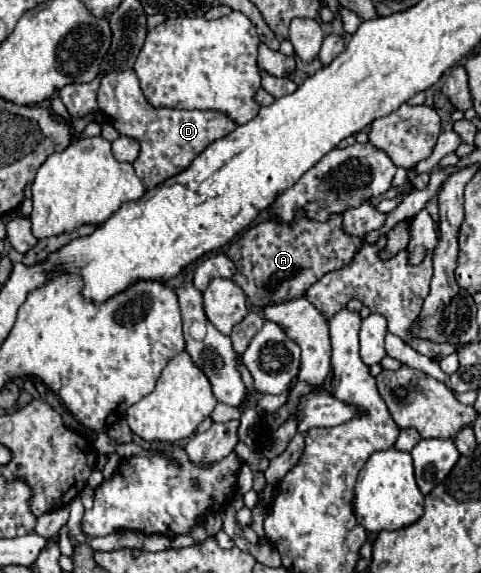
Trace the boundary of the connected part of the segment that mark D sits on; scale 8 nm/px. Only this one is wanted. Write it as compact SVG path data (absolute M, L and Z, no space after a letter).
M134 70L110 72L102 78L98 88L98 108L110 118L118 128L120 136L130 136L140 142L140 156L134 162L136 176L142 180L146 190L160 186L164 180L176 176L188 164L204 152L212 142L230 134L236 124L220 112L200 112L200 110L172 110L172 108L152 108L138 86Z

